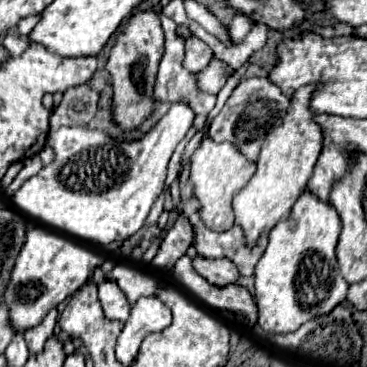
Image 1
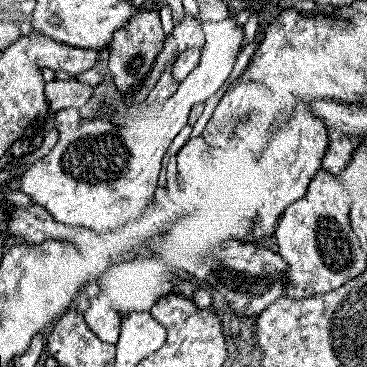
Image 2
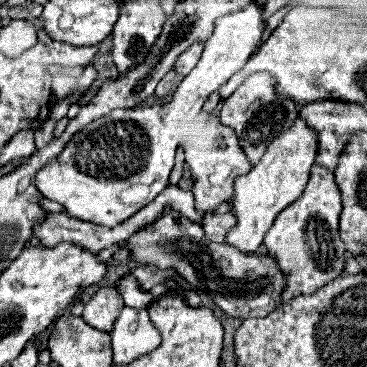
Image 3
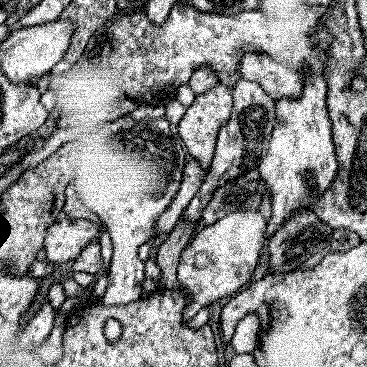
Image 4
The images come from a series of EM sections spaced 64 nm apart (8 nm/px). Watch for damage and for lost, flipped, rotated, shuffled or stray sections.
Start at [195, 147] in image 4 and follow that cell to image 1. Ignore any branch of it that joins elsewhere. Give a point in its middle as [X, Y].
[218, 175]

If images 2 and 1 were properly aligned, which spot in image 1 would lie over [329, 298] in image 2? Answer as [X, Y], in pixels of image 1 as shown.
[294, 330]

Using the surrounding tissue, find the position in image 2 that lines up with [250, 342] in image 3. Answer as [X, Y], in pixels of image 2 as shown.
[261, 331]

